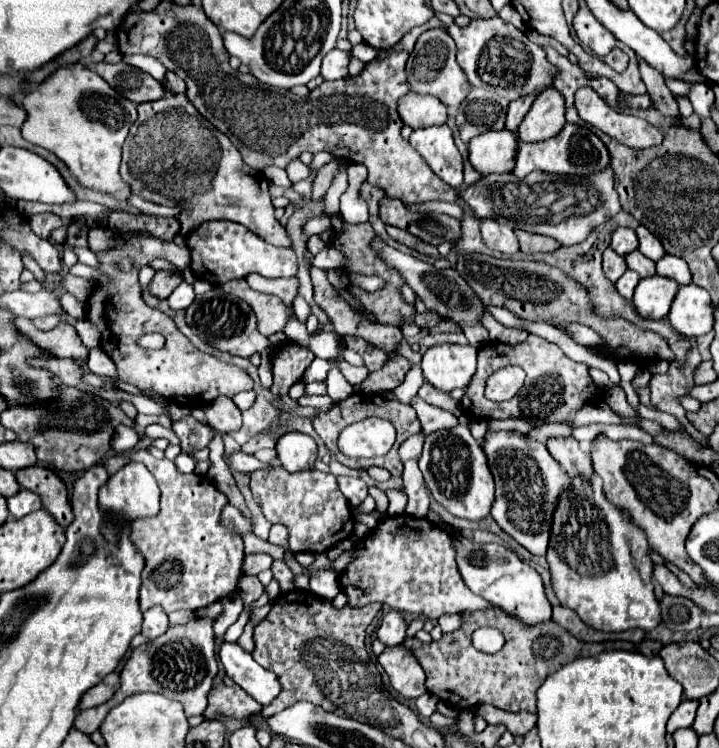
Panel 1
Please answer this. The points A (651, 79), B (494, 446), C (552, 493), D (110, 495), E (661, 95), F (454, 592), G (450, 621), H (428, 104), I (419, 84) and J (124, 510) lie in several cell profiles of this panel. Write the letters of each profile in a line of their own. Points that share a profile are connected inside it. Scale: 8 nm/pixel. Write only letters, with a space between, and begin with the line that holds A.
A E
B C
D J
F
G
H
I

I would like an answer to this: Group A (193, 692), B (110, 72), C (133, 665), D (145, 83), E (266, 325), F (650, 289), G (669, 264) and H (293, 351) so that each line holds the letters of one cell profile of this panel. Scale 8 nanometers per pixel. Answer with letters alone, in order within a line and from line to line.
A C
B D
E
F
G
H

